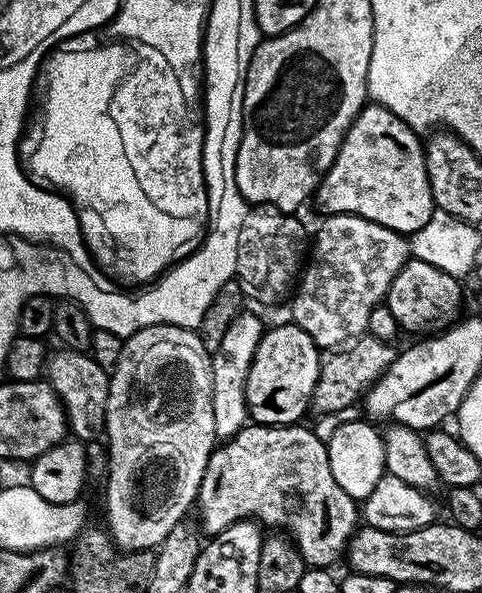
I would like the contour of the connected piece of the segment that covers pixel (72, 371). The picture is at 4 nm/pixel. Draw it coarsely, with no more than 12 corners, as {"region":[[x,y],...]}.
{"region":[[59,349],[45,379],[70,434],[100,438],[110,374],[86,351]]}

